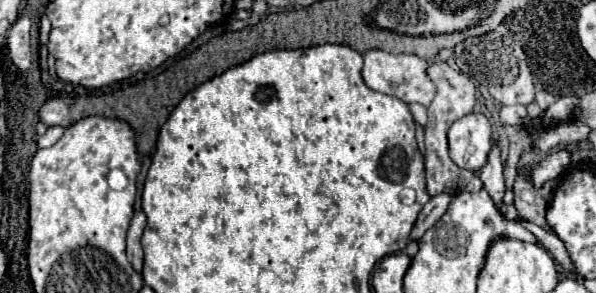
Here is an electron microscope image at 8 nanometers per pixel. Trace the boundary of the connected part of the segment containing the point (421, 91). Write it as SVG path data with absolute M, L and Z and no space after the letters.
M369 50L363 54L365 58L365 66L363 66L363 80L371 90L383 92L387 96L395 96L407 104L411 102L419 102L423 106L429 106L433 96L435 96L435 88L433 82L427 78L425 68L427 62L415 54L391 54L391 52L383 52L383 50Z

